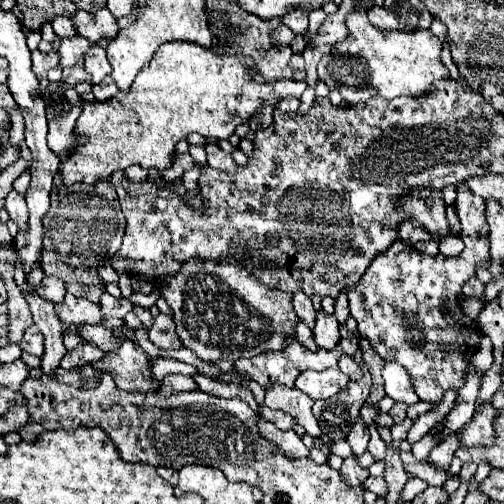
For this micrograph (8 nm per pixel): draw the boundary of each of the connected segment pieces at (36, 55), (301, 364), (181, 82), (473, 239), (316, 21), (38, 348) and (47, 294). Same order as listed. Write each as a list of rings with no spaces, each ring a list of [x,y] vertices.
[[[39,50],[33,52],[33,74],[39,80],[39,92],[45,92],[47,90],[47,86],[49,86],[47,70],[55,68],[57,64],[59,64],[59,54],[55,50],[49,52],[49,54],[41,54]]]
[[[341,326],[341,340],[339,340],[339,348],[331,350],[331,352],[325,352],[325,350],[319,350],[319,352],[311,352],[307,350],[297,338],[287,338],[287,348],[281,350],[281,352],[267,352],[267,354],[259,354],[255,358],[241,358],[233,364],[233,372],[245,376],[247,380],[251,382],[257,382],[259,386],[263,386],[265,390],[269,390],[273,384],[283,384],[283,386],[289,386],[293,388],[295,386],[295,378],[299,372],[311,368],[311,370],[325,370],[325,368],[331,368],[337,364],[339,356],[345,352],[345,354],[353,354],[355,350],[359,348],[359,336],[355,336],[353,332],[349,332],[345,326]]]
[[[195,42],[163,44],[127,94],[117,92],[115,98],[103,104],[83,104],[75,132],[87,136],[87,144],[63,162],[63,182],[93,184],[95,180],[109,180],[115,170],[125,170],[133,164],[167,170],[173,166],[175,144],[191,132],[229,138],[235,126],[247,122],[259,106],[273,106],[281,100],[271,84],[251,80],[251,68],[255,68],[251,58],[215,54]]]
[[[461,182],[457,184],[457,200],[455,210],[461,222],[459,238],[463,240],[465,248],[459,256],[447,258],[447,256],[425,256],[417,252],[411,244],[403,240],[395,240],[387,252],[379,252],[375,260],[369,264],[367,272],[361,276],[359,284],[347,292],[351,316],[357,320],[357,330],[361,336],[365,336],[371,346],[377,350],[377,354],[385,362],[397,362],[401,364],[407,374],[411,376],[411,384],[419,396],[421,402],[427,402],[431,406],[441,404],[447,390],[459,392],[465,386],[465,376],[471,370],[471,358],[477,352],[481,344],[481,330],[475,326],[475,320],[465,316],[461,308],[463,298],[463,284],[475,276],[477,266],[489,268],[491,254],[489,254],[489,226],[485,220],[485,200],[481,196],[475,196],[469,192],[469,188]]]
[[[321,8],[311,10],[311,12],[309,12],[309,20],[311,20],[311,24],[309,24],[309,30],[307,30],[307,34],[305,34],[305,40],[311,40],[309,36],[315,34],[315,30],[319,28],[319,24],[325,20],[325,12],[323,12]]]
[[[31,326],[25,330],[21,342],[19,342],[21,350],[25,354],[33,354],[33,356],[43,356],[43,334],[39,332],[37,326]]]
[[[45,276],[37,292],[39,292],[39,296],[45,298],[45,300],[59,302],[59,300],[63,300],[63,296],[65,296],[67,290],[65,290],[63,280],[59,280],[59,278],[51,278],[51,276]]]

